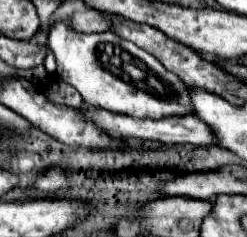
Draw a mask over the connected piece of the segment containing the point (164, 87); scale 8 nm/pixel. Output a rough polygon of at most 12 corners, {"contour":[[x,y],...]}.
{"contour":[[114,32],[48,34],[86,104],[192,114],[188,86]]}

